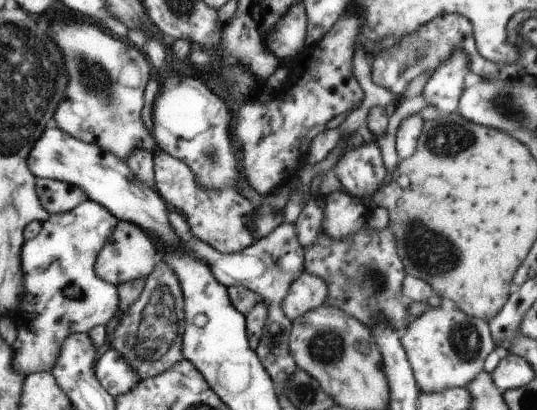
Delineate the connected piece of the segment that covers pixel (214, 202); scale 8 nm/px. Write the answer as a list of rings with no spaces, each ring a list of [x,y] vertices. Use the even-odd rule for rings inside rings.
[[[155,153],[153,175],[155,175],[153,189],[157,191],[157,195],[163,197],[169,209],[179,211],[185,217],[193,239],[207,243],[209,247],[217,249],[223,255],[239,253],[253,243],[253,235],[249,233],[247,223],[255,209],[251,201],[243,199],[235,187],[223,187],[219,191],[205,191],[195,179],[195,173],[191,173],[191,169],[181,159],[173,159],[167,153]]]

